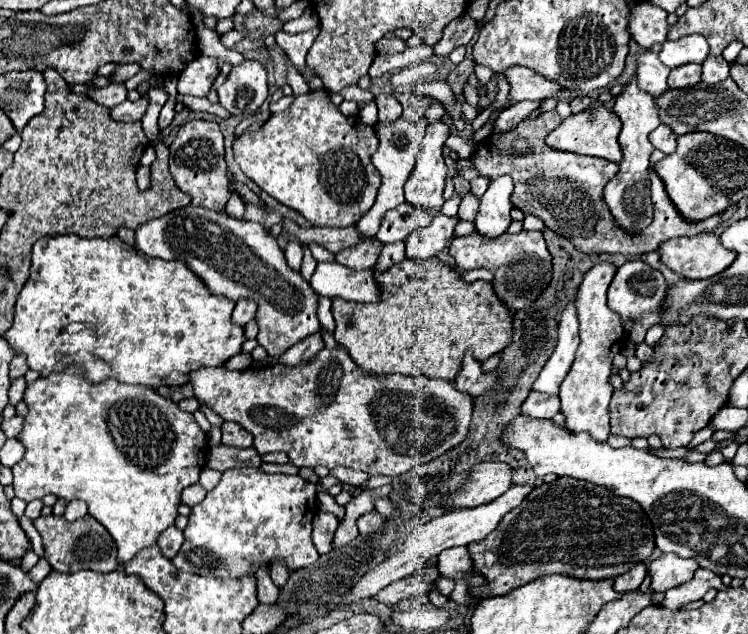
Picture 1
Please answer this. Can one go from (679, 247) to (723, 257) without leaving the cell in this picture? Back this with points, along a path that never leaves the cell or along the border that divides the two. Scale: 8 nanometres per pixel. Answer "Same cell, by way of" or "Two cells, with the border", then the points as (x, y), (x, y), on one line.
Same cell, by way of (700, 252)

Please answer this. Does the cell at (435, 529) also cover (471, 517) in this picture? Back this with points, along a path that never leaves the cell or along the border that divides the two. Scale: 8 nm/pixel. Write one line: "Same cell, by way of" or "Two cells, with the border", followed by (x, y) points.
Same cell, by way of (436, 528)

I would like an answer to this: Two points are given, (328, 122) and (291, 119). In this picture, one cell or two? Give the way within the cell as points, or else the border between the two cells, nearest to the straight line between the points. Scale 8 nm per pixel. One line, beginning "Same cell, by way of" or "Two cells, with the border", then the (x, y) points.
Same cell, by way of (318, 137)

